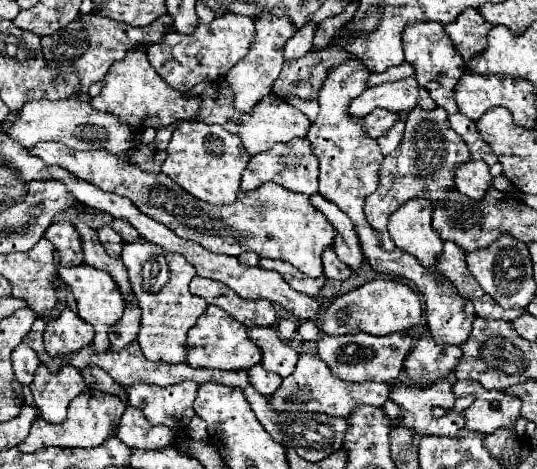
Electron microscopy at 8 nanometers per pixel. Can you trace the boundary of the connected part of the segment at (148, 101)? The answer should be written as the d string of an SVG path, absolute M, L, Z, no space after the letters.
M138 45L138 47L128 49L128 53L122 61L114 61L100 95L92 97L90 105L98 111L116 115L132 129L132 133L138 133L140 129L146 129L146 127L158 129L164 125L172 125L174 121L180 121L180 119L194 119L200 109L200 95L190 97L186 93L180 93L178 89L172 89L152 69L146 55L148 53L144 51L144 47Z

